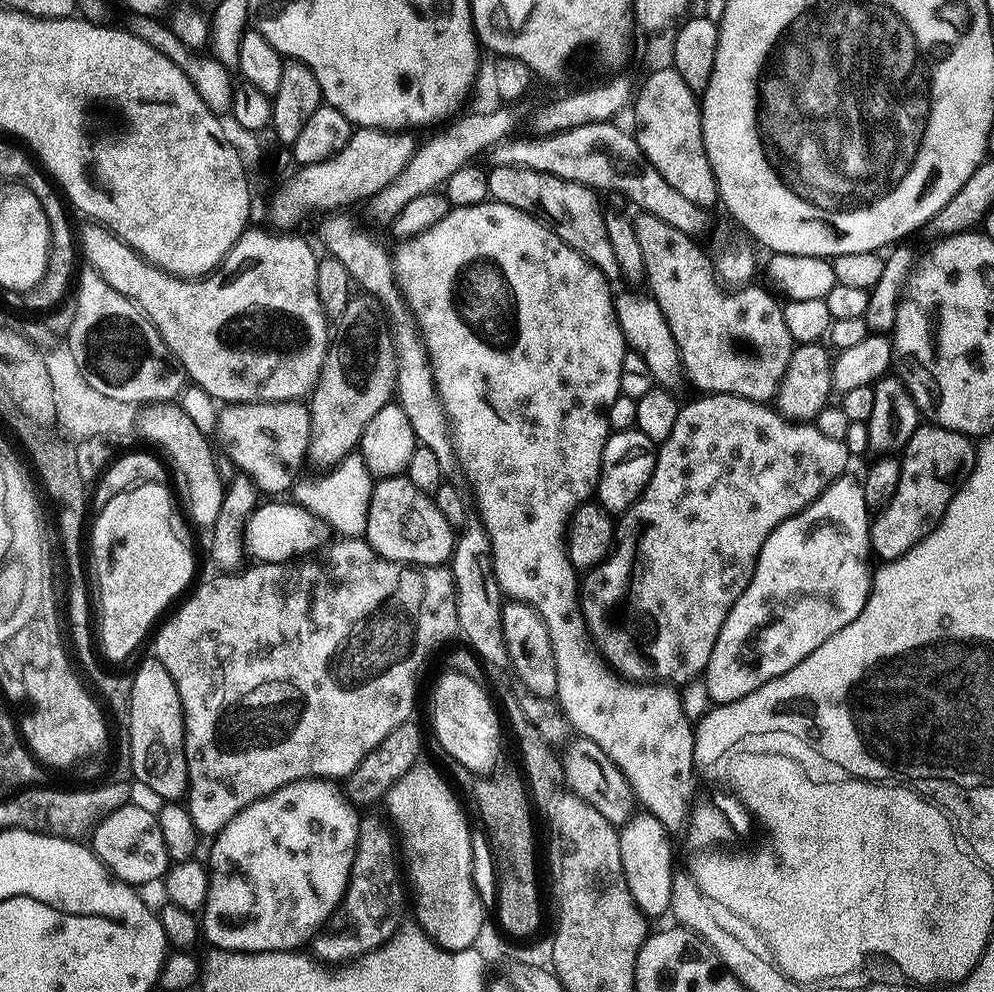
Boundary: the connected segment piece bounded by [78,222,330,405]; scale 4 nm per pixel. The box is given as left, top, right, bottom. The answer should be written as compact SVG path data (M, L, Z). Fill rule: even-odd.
M84 222L81 228L78 228L78 248L84 256L90 267L98 273L106 282L106 286L114 286L114 290L118 290L118 294L122 294L127 300L133 300L140 307L141 312L148 316L148 320L158 330L158 334L162 334L162 338L166 342L166 346L176 356L177 362L184 368L187 379L193 385L200 387L206 394L213 397L217 402L223 402L225 405L230 404L269 404L270 402L280 402L282 400L300 400L307 397L312 389L316 387L316 380L320 376L320 368L324 364L324 354L328 351L330 343L330 322L324 315L324 311L320 306L318 298L318 290L316 289L316 266L318 256L312 253L312 248L300 236L292 236L296 234L276 234L274 236L268 232L252 232L253 230L245 230L238 238L238 242L228 252L228 256L224 259L223 264L216 269L215 272L203 278L179 278L171 276L168 272L163 272L160 268L153 268L148 261L141 258L132 247L124 243L119 236L116 236L104 227L103 224L95 222ZM244 304L276 304L276 308L288 308L288 312L296 312L296 316L304 316L304 324L308 324L308 328L312 328L312 356L296 356L296 360L280 360L280 356L240 356L240 352L224 352L224 348L220 348L220 344L216 344L216 328L220 328L220 320L224 320L224 316L232 316L232 312L236 312L236 308L244 308Z

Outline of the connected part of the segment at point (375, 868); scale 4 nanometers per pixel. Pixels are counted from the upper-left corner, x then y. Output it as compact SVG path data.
M365 815L360 821L356 857L348 875L348 888L330 923L310 944L310 948L313 948L311 951L323 961L340 964L373 952L396 933L405 919L406 888L402 883L402 868L398 863L398 844L393 829L381 820L376 816Z

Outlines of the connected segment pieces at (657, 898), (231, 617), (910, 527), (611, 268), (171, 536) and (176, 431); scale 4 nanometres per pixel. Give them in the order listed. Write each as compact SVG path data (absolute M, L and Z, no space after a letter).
M647 810L637 811L619 829L620 853L622 854L622 870L626 874L626 886L630 886L630 894L640 907L645 917L660 916L672 907L672 886L674 883L674 867L672 868L672 844L670 833L658 818L654 818Z
M344 538L339 541L341 544L333 543L327 549L328 561L313 574L312 580L304 580L304 576L300 572L296 572L296 564L289 562L287 564L262 564L253 563L253 568L245 567L243 570L233 571L231 574L216 574L213 580L204 580L200 585L195 585L196 593L192 597L189 595L183 601L184 605L180 609L177 607L159 625L156 636L156 652L155 659L162 661L166 666L166 670L170 674L170 678L174 678L176 689L180 695L182 702L182 710L184 711L184 753L186 754L186 766L188 767L188 790L186 793L186 807L190 818L194 818L194 826L200 831L201 837L212 838L216 833L221 832L226 826L226 822L230 822L230 818L234 818L243 808L250 806L255 800L260 800L264 796L269 796L274 790L278 790L282 786L286 786L295 780L307 780L309 778L347 778L351 776L352 771L362 762L362 758L366 758L366 754L370 754L382 742L382 738L386 738L386 734L390 734L390 730L394 730L394 726L398 726L402 722L406 722L412 715L412 703L416 700L416 679L420 676L420 671L424 668L424 663L428 660L428 655L435 648L440 648L453 635L457 635L460 627L458 620L458 610L456 609L456 586L455 578L452 576L452 569L448 566L405 566L397 564L395 560L387 560L382 558L377 552L368 545L367 539L364 538Z
M931 422L921 423L914 430L910 442L902 449L899 457L900 477L898 478L898 490L894 490L894 498L879 513L880 516L870 524L870 548L877 552L881 561L897 560L906 550L910 550L922 538L926 538L936 528L936 523L946 514L950 506L952 496L964 483L964 477L970 474L970 470L976 461L976 444L969 437L954 430L939 428Z
M497 164L489 167L487 174L490 182L488 195L491 199L497 200L499 204L514 206L532 216L539 216L554 230L554 234L558 234L558 238L562 238L562 242L566 242L566 246L578 250L578 254L590 261L608 281L615 281L620 276L610 238L606 234L606 212L600 209L601 197L593 189L554 174L520 168L518 165Z
M167 483L143 484L122 494L114 494L114 498L110 498L110 502L106 502L106 506L95 513L96 521L93 524L91 521L92 564L96 567L96 584L100 587L98 648L100 646L108 660L126 659L147 638L148 631L150 636L157 621L173 607L172 599L180 595L183 597L184 587L193 583L196 560L187 542L176 533L172 525L172 500L174 504L174 492Z
M176 402L141 407L134 420L134 428L140 431L150 443L157 444L161 448L159 451L170 461L174 480L176 476L174 488L178 493L179 503L180 500L184 503L189 518L198 527L204 528L204 530L211 529L212 523L218 518L218 510L222 510L222 498L226 486L218 479L218 470L216 469L218 456L216 452L212 453L206 432L199 429L198 426L194 426L189 415Z

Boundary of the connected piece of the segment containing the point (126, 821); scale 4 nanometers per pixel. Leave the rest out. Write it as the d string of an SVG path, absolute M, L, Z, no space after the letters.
M130 802L116 808L100 821L90 833L90 847L104 867L125 884L141 886L161 879L170 867L166 846L162 842L162 830L158 830L156 813L141 810Z

